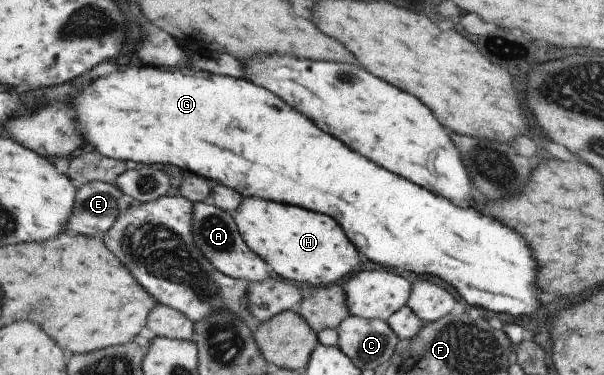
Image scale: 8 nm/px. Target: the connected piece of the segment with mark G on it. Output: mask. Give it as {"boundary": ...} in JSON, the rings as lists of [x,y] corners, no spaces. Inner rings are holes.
{"boundary":[[[134,66],[134,68],[126,68],[124,72],[114,72],[110,76],[102,76],[92,80],[92,84],[84,90],[80,90],[74,96],[74,112],[76,112],[76,124],[80,124],[80,136],[86,138],[86,143],[90,144],[96,150],[100,150],[104,156],[116,158],[124,162],[142,162],[142,164],[166,164],[178,166],[182,171],[190,170],[198,176],[206,176],[210,180],[216,180],[216,183],[230,186],[234,190],[238,190],[242,196],[260,197],[266,200],[276,200],[276,202],[284,202],[284,204],[296,205],[308,210],[316,210],[316,212],[324,212],[328,216],[336,216],[336,220],[340,220],[340,224],[344,224],[344,230],[348,232],[348,236],[352,236],[352,240],[356,240],[356,246],[360,248],[360,252],[364,256],[368,256],[372,262],[376,264],[386,264],[386,268],[394,268],[394,270],[408,270],[414,274],[422,274],[422,272],[430,272],[432,276],[444,280],[446,284],[452,286],[468,300],[468,304],[472,307],[488,308],[494,312],[504,312],[504,314],[512,314],[516,318],[520,316],[534,316],[536,310],[540,308],[540,300],[538,300],[538,286],[536,286],[536,258],[534,258],[534,250],[530,248],[528,240],[518,234],[516,230],[508,228],[506,224],[502,224],[500,220],[494,220],[486,214],[480,214],[474,208],[460,208],[456,204],[452,204],[450,200],[436,196],[428,190],[422,190],[420,186],[416,186],[414,182],[388,172],[386,168],[372,164],[372,160],[356,154],[354,150],[350,150],[346,144],[342,144],[338,138],[334,138],[332,134],[324,134],[324,130],[310,120],[308,116],[304,116],[302,112],[298,112],[296,108],[292,108],[288,102],[284,102],[278,94],[256,86],[254,82],[248,84],[248,80],[238,80],[232,76],[214,76],[210,72],[196,72],[192,68],[154,68],[154,66]]]}

